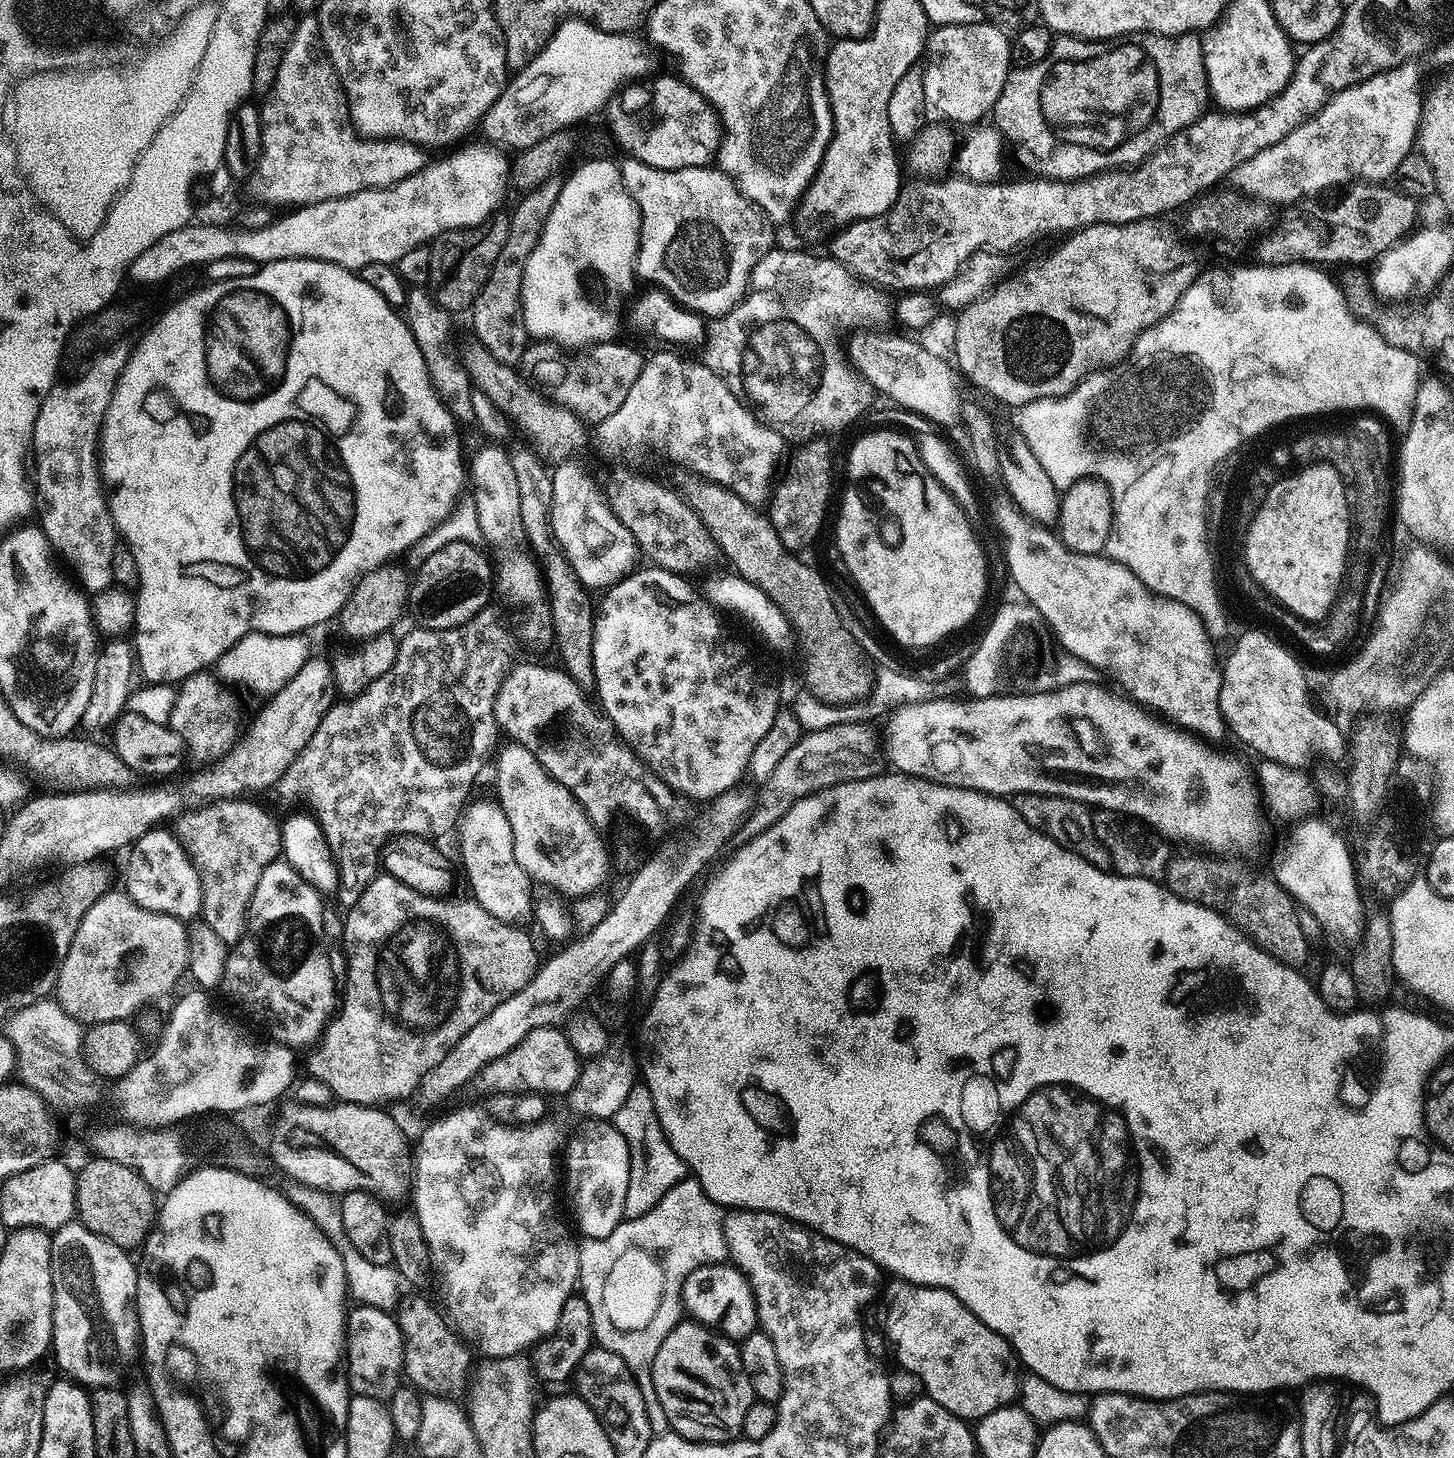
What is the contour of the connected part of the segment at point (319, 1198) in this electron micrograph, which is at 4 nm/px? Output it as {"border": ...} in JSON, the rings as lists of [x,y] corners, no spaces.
{"border":[[[303,1186],[297,1187],[295,1190],[297,1191],[296,1196],[294,1195],[295,1203],[299,1204],[304,1213],[320,1227],[322,1234],[336,1247],[342,1258],[347,1295],[351,1299],[353,1296],[357,1305],[365,1304],[381,1308],[384,1312],[392,1312],[402,1295],[402,1289],[400,1289],[402,1280],[395,1267],[378,1266],[374,1262],[366,1262],[366,1258],[362,1258],[362,1254],[358,1254],[358,1250],[354,1250],[354,1242],[350,1242],[350,1238],[346,1238],[346,1230],[342,1230],[340,1202],[335,1195]]]}

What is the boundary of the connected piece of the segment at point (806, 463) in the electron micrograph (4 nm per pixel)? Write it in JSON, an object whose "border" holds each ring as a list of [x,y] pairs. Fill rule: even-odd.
{"border":[[[810,442],[794,458],[788,474],[773,489],[768,517],[788,551],[802,552],[819,534],[830,498],[830,462],[822,442]]]}

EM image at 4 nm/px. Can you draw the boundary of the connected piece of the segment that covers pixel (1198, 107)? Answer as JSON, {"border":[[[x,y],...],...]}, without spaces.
{"border":[[[1149,31],[1128,33],[1116,37],[1113,42],[1057,35],[1053,39],[1052,47],[1056,50],[1056,56],[1082,56],[1085,60],[1099,55],[1109,55],[1113,47],[1117,52],[1120,52],[1120,48],[1136,48],[1136,52],[1140,52],[1140,56],[1144,56],[1144,60],[1152,64],[1152,76],[1156,76],[1156,94],[1162,92],[1158,116],[1160,128],[1177,128],[1181,131],[1200,119],[1209,107],[1210,93],[1204,60],[1204,41],[1195,32],[1183,32],[1181,36],[1160,36]]]}

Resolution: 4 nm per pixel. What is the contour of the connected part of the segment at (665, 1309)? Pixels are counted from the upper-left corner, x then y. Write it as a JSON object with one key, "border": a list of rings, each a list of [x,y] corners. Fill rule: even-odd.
{"border":[[[685,1178],[678,1182],[659,1200],[646,1214],[638,1218],[623,1219],[619,1226],[606,1238],[590,1239],[585,1237],[579,1245],[580,1278],[578,1286],[580,1295],[590,1307],[592,1319],[592,1335],[595,1343],[618,1354],[626,1366],[630,1366],[630,1374],[638,1382],[638,1390],[642,1390],[642,1398],[646,1402],[646,1414],[650,1418],[653,1433],[669,1431],[666,1410],[662,1410],[662,1402],[658,1402],[658,1394],[652,1381],[652,1367],[662,1342],[666,1342],[666,1334],[674,1330],[682,1320],[682,1286],[686,1278],[694,1270],[707,1264],[722,1264],[729,1259],[728,1247],[724,1242],[725,1213],[721,1205],[716,1204],[702,1190],[702,1186],[694,1178]],[[668,1204],[680,1204],[680,1220],[676,1216],[668,1216]]]}

